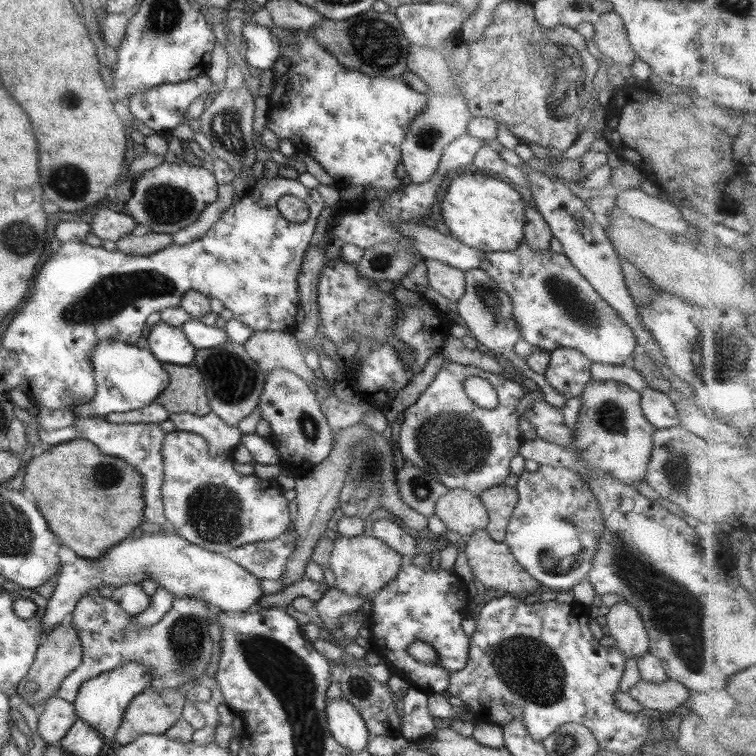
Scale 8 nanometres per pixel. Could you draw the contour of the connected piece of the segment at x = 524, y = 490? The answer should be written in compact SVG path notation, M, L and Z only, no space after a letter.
M540 466L536 472L524 472L518 478L517 493L518 504L512 512L504 542L509 546L518 564L521 564L522 568L542 586L560 591L574 589L576 583L588 577L597 544L605 529L600 506L594 493L585 482L582 482L576 470L554 468L554 466Z

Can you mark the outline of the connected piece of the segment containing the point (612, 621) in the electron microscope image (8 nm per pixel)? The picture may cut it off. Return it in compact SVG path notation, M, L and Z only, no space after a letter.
M626 601L611 606L605 616L610 636L615 638L616 647L625 656L626 660L641 657L649 650L649 636L637 608Z

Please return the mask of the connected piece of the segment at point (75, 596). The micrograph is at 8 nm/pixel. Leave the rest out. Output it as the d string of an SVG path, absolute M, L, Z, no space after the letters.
M176 532L143 533L139 539L126 540L116 548L111 548L100 561L100 567L91 567L87 565L87 559L77 557L72 560L70 556L59 566L58 585L47 600L44 616L40 619L42 638L46 637L52 628L70 619L76 603L86 592L106 586L114 586L117 589L126 584L140 584L146 578L152 580L157 588L166 588L175 596L205 600L226 613L252 612L263 598L261 581L256 576L252 576L225 554L220 555L190 544Z

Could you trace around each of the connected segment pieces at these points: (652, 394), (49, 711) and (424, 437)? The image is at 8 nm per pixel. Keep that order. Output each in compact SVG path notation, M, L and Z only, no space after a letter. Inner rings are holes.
M649 386L640 394L644 416L656 429L672 428L681 424L677 408L670 395Z
M53 696L39 715L38 734L48 744L60 742L78 720L72 703Z
M452 361L445 362L435 379L427 389L421 393L418 400L404 412L404 421L401 424L399 456L400 460L408 460L414 467L428 472L444 487L450 489L465 489L476 496L484 491L504 483L504 479L511 473L512 459L519 455L522 438L518 429L520 399L525 396L523 386L513 379L502 375L492 374L484 369L458 364ZM470 376L481 376L489 380L497 390L499 404L493 409L480 408L466 395L463 382Z

